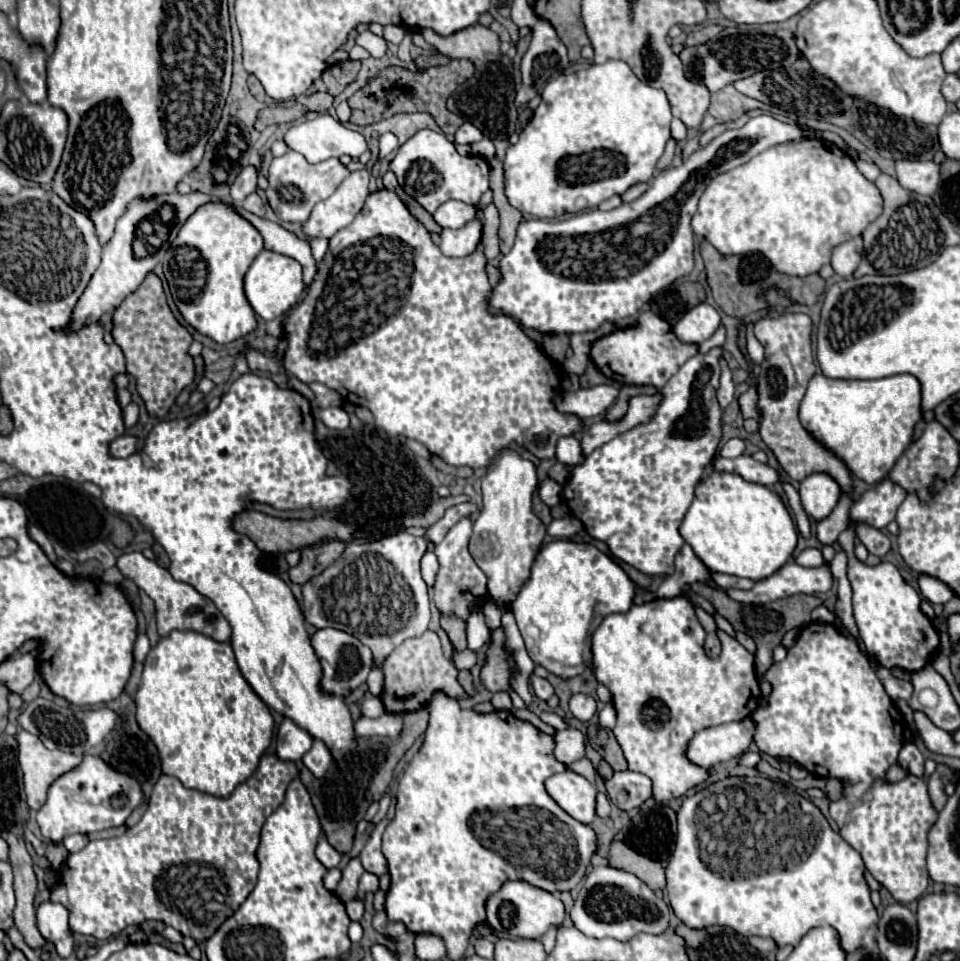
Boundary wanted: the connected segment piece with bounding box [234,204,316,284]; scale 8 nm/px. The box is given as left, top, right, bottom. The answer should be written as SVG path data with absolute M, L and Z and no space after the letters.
M234 204L234 208L260 230L266 248L298 260L302 264L302 268L304 268L304 282L306 284L312 282L312 278L316 274L316 262L314 262L314 258L310 254L310 244L306 240L296 238L294 234L290 234L288 230L284 230L276 222L268 222L268 220L262 220L262 218L254 216L254 214L246 214L246 210L242 210L236 204Z

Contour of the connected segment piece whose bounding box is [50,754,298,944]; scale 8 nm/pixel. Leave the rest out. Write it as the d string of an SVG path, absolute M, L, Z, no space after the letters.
M264 754L258 770L226 800L188 790L172 776L160 776L148 799L148 810L136 826L110 840L92 840L86 848L68 856L66 868L62 870L62 884L52 890L50 900L70 910L70 928L74 932L98 940L106 940L144 920L160 920L180 934L194 938L196 944L206 942L256 886L260 870L256 858L260 830L266 818L284 802L286 788L296 776L298 770L294 762L284 762L276 754Z

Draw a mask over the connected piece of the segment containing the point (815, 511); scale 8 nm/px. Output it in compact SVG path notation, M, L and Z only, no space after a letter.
M812 474L800 482L800 500L808 518L818 524L836 506L840 498L840 486L828 474Z

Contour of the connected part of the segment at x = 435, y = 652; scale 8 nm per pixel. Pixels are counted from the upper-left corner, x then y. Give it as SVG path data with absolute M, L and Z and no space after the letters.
M426 630L422 636L404 640L384 662L384 692L382 702L388 712L412 712L424 708L430 700L432 692L444 690L450 696L464 698L464 690L456 680L458 670L454 664L442 654L440 640L434 632Z

